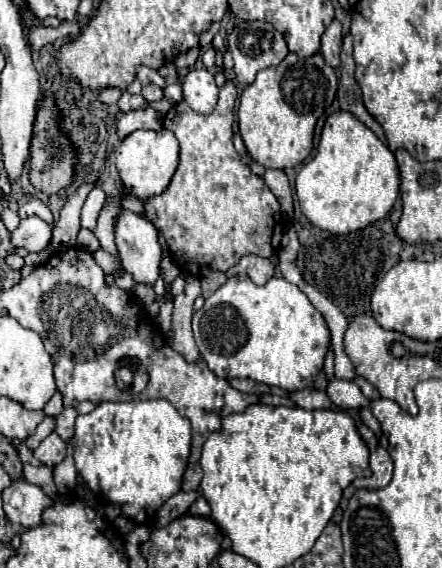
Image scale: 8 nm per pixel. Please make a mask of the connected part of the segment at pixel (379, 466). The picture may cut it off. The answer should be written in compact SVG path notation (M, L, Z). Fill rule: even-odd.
M378 446L370 454L370 470L372 470L370 478L360 478L360 480L354 480L352 484L356 488L366 488L366 490L380 490L388 486L388 482L392 480L392 458L384 448Z

